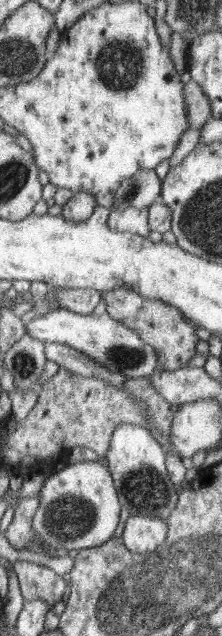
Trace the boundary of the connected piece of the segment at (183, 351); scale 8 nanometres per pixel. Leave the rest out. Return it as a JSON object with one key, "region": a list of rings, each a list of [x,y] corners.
{"region":[[[115,288],[110,292],[101,293],[105,301],[106,313],[111,315],[115,321],[123,323],[131,330],[138,331],[142,335],[143,342],[153,346],[158,351],[158,369],[175,371],[189,363],[195,357],[197,347],[197,331],[195,325],[185,321],[185,315],[179,312],[175,306],[163,300],[154,300],[143,296],[131,288]]]}

